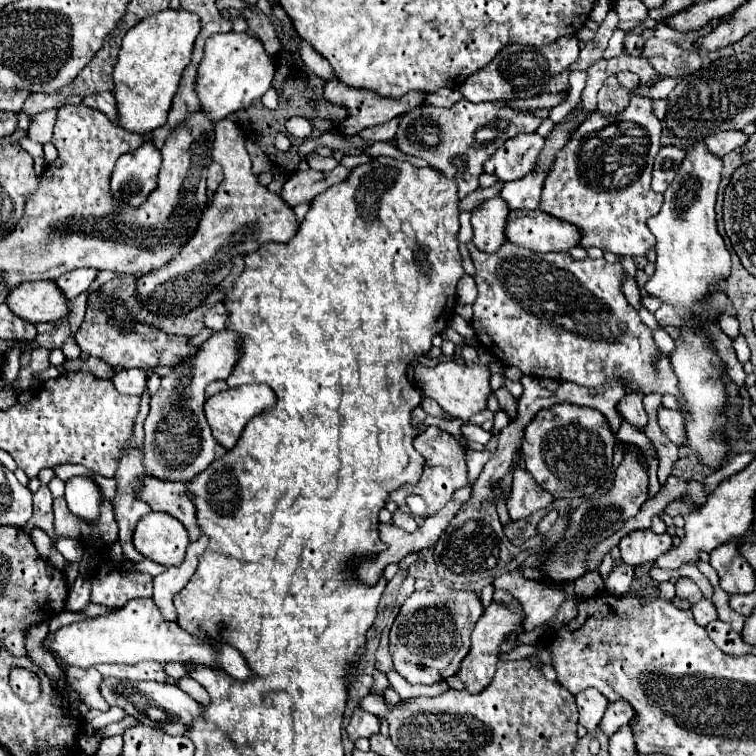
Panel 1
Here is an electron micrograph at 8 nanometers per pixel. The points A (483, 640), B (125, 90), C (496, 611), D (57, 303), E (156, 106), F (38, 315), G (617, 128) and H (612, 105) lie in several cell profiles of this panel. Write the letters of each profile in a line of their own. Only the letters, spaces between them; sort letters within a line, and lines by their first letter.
A C
B E
D F
G
H

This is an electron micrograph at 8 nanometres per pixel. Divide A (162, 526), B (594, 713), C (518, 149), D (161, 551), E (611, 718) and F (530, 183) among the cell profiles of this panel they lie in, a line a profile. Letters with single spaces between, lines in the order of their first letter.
A D
B
C
E
F

